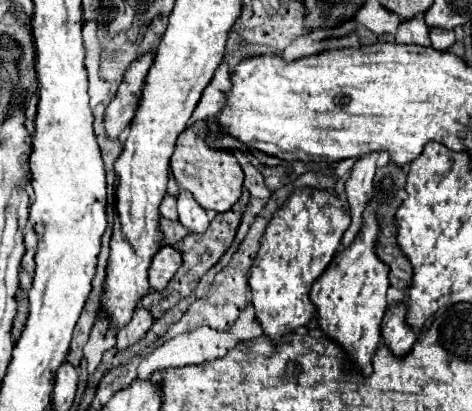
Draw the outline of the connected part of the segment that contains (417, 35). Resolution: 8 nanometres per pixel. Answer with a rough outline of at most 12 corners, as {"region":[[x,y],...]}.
{"region":[[418,18],[404,20],[398,44],[430,46],[428,26]]}

